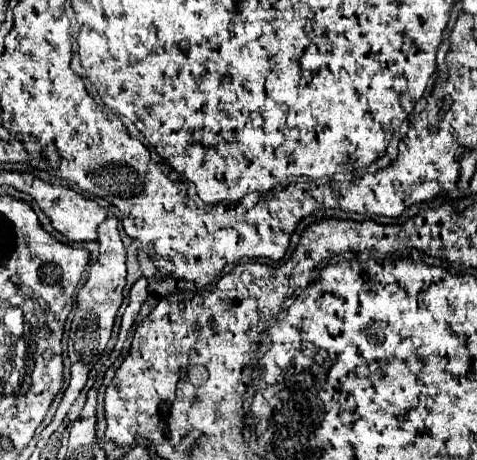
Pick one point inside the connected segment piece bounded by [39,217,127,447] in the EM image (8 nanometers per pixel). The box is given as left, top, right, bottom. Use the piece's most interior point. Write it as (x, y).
(97, 303)

